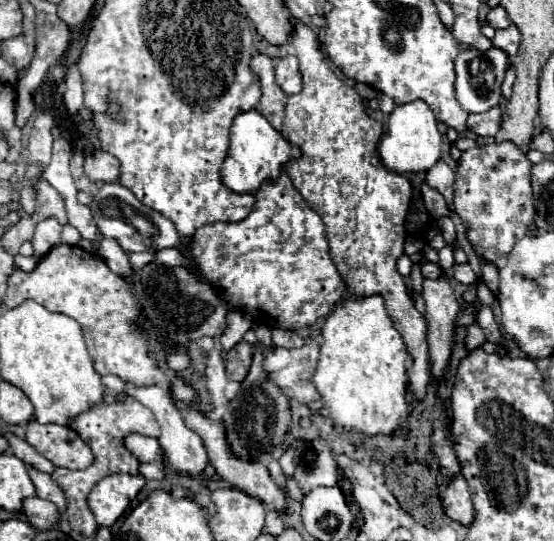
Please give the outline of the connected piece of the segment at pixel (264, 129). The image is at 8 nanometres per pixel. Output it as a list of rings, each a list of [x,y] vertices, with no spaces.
[[[241,111],[231,125],[229,133],[229,151],[221,169],[221,181],[237,193],[255,193],[265,179],[277,179],[285,163],[293,157],[299,157],[301,151],[297,145],[289,143],[273,125],[257,111]]]

